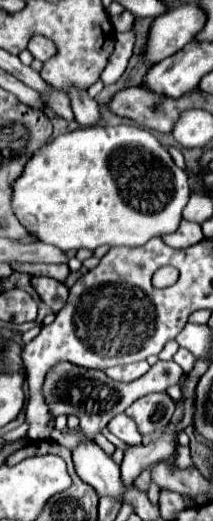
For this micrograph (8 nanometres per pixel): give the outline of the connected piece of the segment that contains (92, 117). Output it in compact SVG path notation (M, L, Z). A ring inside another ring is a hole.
M73 88L73 92L69 92L69 98L71 98L71 106L73 106L73 112L75 112L75 120L79 126L93 126L101 120L101 110L97 106L95 100L91 100L87 96L87 92L77 92L77 88Z

